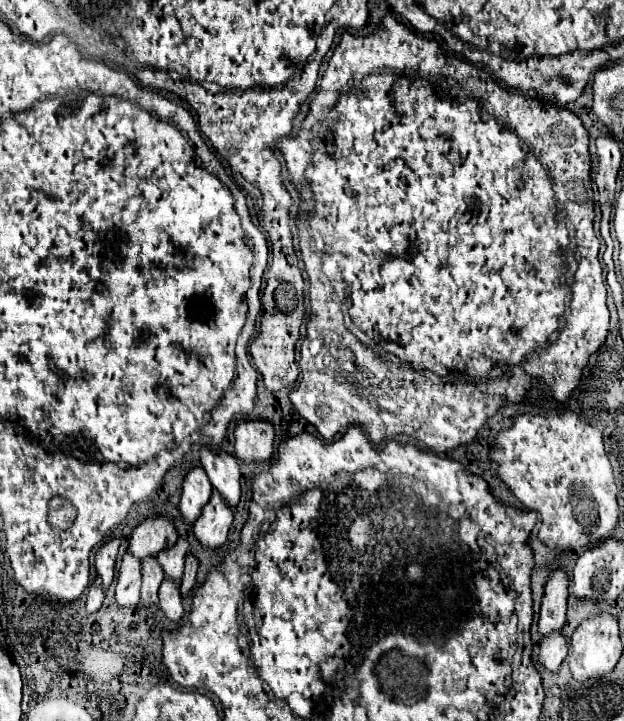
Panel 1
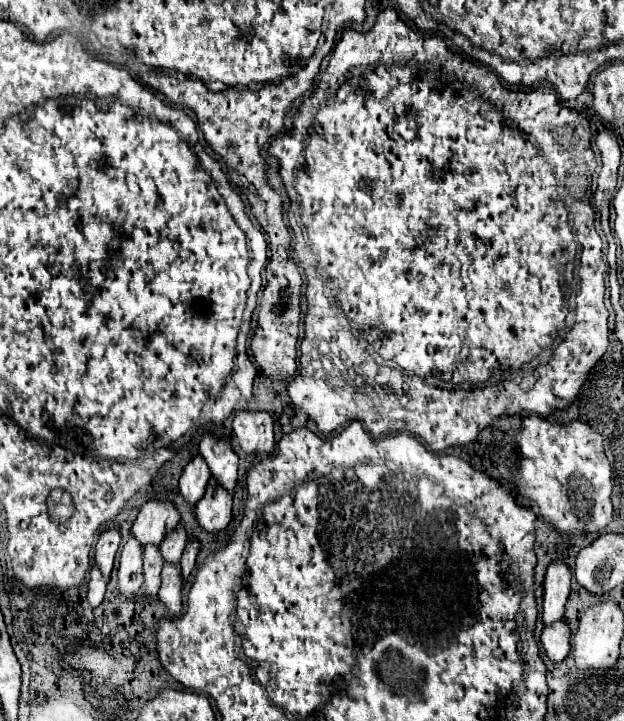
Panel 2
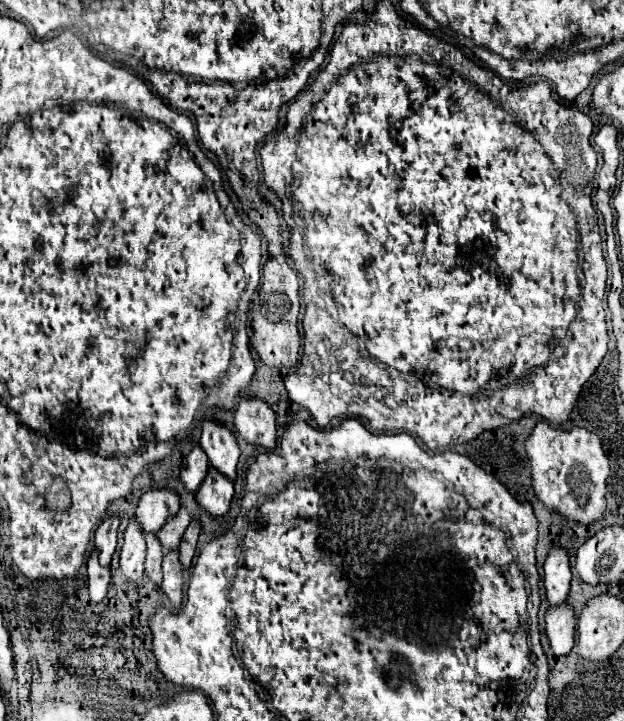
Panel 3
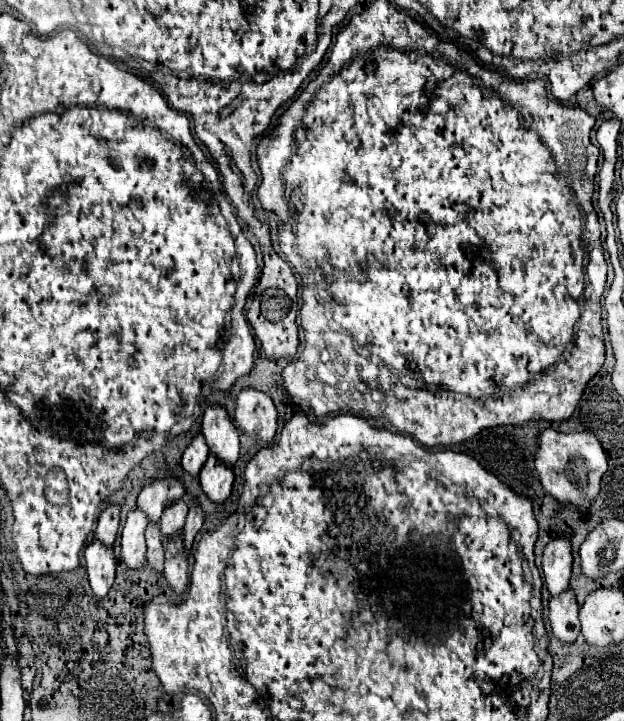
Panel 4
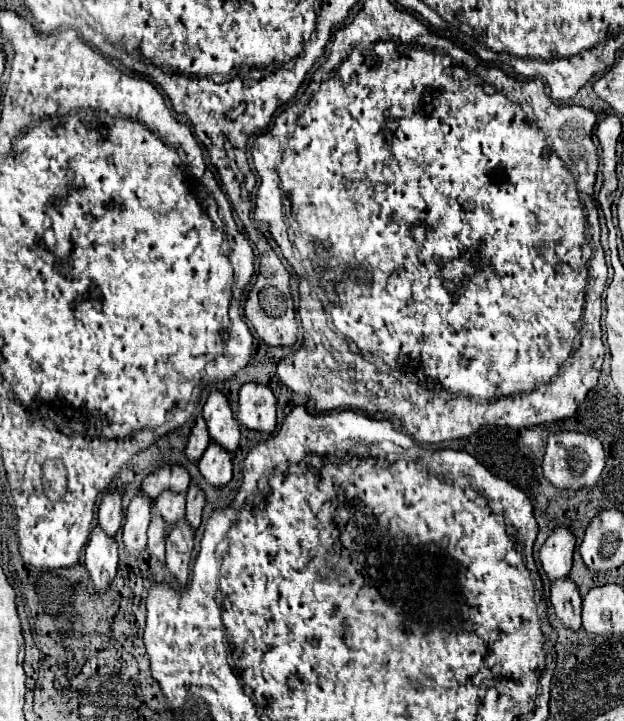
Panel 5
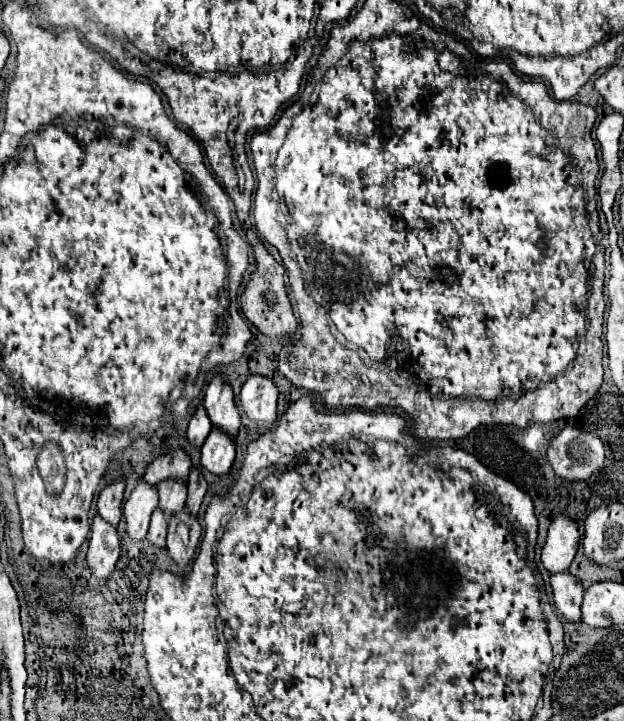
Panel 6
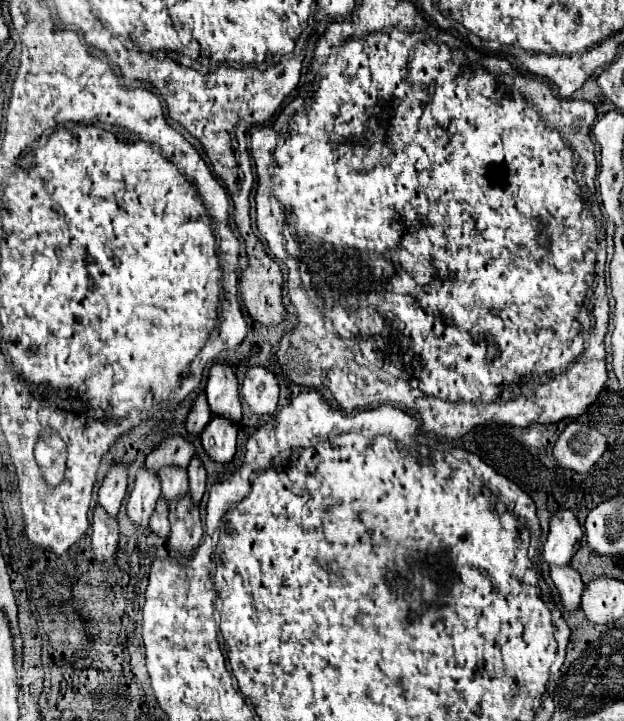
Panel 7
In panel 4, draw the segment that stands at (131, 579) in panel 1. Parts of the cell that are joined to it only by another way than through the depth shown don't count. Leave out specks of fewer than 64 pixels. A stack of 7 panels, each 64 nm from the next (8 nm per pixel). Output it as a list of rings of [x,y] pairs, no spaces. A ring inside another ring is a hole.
[[[134,510],[128,514],[126,526],[122,530],[122,564],[130,570],[138,570],[146,564],[146,542],[144,542],[144,530],[148,526],[148,518]]]

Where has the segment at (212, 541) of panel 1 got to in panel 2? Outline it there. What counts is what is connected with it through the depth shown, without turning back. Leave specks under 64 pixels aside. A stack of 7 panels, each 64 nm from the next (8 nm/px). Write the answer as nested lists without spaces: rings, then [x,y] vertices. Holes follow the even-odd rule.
[[[210,478],[204,498],[196,504],[196,518],[200,528],[208,534],[226,530],[232,520],[232,496],[218,486],[214,478]]]

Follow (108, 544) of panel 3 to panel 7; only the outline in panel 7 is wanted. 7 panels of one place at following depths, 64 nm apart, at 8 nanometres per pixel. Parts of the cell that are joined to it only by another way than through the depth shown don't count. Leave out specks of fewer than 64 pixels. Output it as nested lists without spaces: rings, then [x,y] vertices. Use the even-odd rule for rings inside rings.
[[[112,466],[108,476],[104,478],[100,490],[98,490],[98,504],[112,518],[118,516],[118,510],[120,510],[122,500],[126,496],[126,484],[128,484],[126,468],[124,466]]]

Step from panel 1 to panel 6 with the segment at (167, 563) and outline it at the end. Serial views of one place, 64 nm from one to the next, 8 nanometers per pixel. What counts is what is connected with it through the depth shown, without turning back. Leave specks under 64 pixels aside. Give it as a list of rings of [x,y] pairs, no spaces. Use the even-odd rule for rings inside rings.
[[[164,480],[158,486],[158,496],[160,496],[160,508],[172,516],[180,512],[186,504],[186,486],[176,480]]]

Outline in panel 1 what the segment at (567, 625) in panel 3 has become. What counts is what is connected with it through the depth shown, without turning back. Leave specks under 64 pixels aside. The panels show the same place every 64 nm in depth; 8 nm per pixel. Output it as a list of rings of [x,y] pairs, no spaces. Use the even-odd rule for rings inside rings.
[[[554,632],[552,636],[540,642],[540,664],[544,670],[558,672],[566,654],[568,654],[568,644],[560,632]]]

